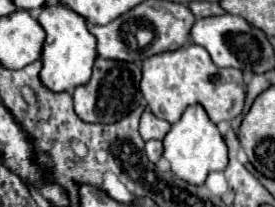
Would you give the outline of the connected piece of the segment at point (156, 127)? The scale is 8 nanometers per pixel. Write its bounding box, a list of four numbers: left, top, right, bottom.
[140,110,170,140]

